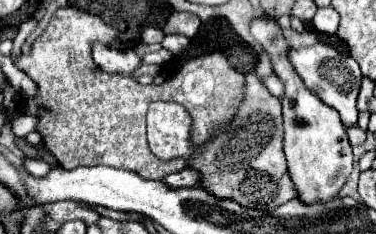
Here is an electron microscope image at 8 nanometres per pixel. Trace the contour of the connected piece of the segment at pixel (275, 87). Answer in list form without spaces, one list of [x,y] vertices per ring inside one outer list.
[[[272,73],[272,75],[268,75],[266,79],[264,79],[264,85],[266,85],[266,89],[274,95],[274,97],[282,97],[282,91],[284,91],[284,85],[282,85],[282,81]]]

